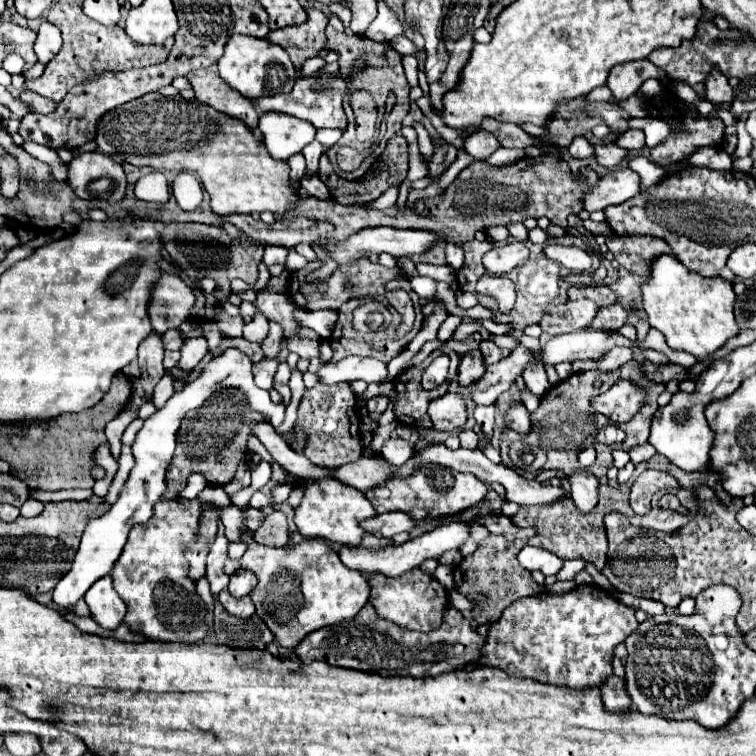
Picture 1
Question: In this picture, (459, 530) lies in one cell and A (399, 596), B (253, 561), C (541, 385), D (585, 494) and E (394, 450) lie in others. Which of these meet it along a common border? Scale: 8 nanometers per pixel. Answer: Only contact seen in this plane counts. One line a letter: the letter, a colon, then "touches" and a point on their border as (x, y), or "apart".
A: touches (392, 576)
B: touches (350, 567)
C: apart
D: apart
E: apart

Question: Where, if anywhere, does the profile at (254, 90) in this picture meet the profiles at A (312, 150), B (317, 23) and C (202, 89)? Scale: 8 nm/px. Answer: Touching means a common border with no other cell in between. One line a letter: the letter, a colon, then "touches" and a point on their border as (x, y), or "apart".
A: apart
B: touches (286, 52)
C: touches (232, 87)

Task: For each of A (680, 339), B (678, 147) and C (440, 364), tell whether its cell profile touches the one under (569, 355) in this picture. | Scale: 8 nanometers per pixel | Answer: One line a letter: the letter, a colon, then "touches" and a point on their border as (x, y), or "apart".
A: apart
B: apart
C: apart

